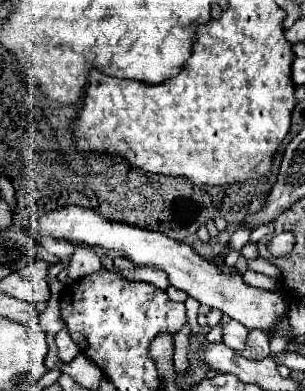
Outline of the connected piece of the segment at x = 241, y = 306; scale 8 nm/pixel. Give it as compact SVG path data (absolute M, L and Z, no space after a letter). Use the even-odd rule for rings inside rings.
M67 206L61 210L53 210L53 212L47 212L45 216L41 216L35 224L25 224L25 228L29 228L33 234L43 234L43 236L53 236L53 238L69 238L69 240L83 242L89 246L103 246L107 250L125 252L129 256L129 260L135 264L157 266L167 274L171 286L175 286L177 290L183 290L187 296L199 300L201 304L221 310L225 316L245 324L245 328L249 328L249 330L257 328L261 332L269 332L269 328L273 324L277 324L289 308L289 298L285 296L285 292L271 292L271 290L249 286L243 282L241 274L223 272L215 264L203 260L187 244L171 240L169 236L165 236L161 232L149 232L149 230L133 228L127 224L109 222L101 214L87 210L87 208Z

